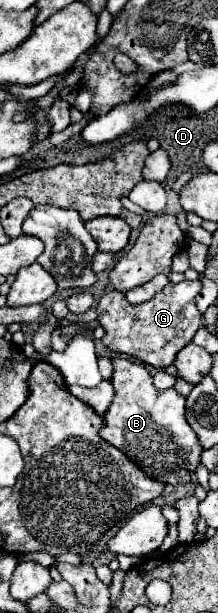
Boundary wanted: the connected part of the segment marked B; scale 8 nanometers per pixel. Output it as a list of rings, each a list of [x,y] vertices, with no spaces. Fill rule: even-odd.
[[[126,357],[112,359],[114,401],[102,415],[104,425],[98,431],[102,439],[126,453],[146,475],[172,487],[182,487],[192,481],[194,469],[200,463],[202,445],[194,435],[184,415],[184,397],[176,389],[158,391],[152,385],[152,375],[142,363]]]

